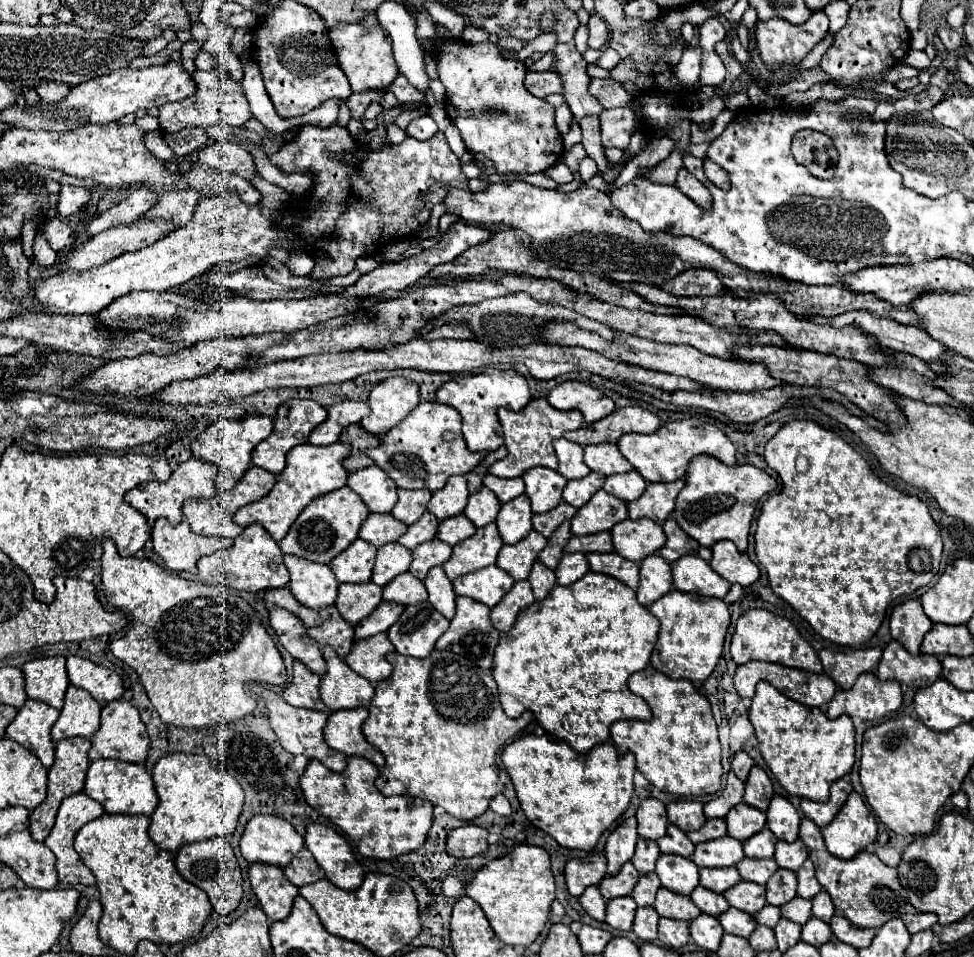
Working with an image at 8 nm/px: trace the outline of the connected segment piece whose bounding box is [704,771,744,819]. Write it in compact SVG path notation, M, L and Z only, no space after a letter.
M730 771L726 777L726 787L712 801L708 801L704 805L706 817L722 817L724 819L728 815L728 811L742 801L742 795L744 795L744 783L734 775L734 771Z

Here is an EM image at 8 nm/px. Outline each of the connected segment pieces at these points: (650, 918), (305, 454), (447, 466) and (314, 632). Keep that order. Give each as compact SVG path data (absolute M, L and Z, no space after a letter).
M638 907L636 909L636 919L634 919L634 933L642 941L656 941L656 931L658 931L658 913L654 907Z
M336 441L334 445L324 445L324 447L304 443L304 445L298 445L298 447L290 449L286 469L276 477L274 489L266 497L262 497L260 501L240 507L234 513L234 523L240 525L240 527L258 523L272 535L274 541L284 539L284 535L288 533L290 525L296 521L300 511L312 499L346 485L348 471L342 467L342 461L348 455L350 455L350 447L346 447L346 443L340 443L340 441Z
M422 401L416 405L406 419L402 419L396 427L392 427L382 443L374 449L368 449L366 455L374 459L374 463L386 471L398 487L402 489L442 489L452 475L464 475L472 471L486 453L474 453L466 447L462 439L462 417L452 407L440 405L436 401Z
M334 605L318 611L322 625L310 627L308 635L320 645L330 645L340 657L346 657L354 645L354 627L346 623Z

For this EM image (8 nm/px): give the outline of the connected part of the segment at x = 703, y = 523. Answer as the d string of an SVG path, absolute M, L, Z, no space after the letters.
M698 455L688 463L686 487L676 499L676 515L672 513L672 517L692 539L702 543L702 547L712 547L722 539L730 539L736 543L738 551L746 551L756 505L760 497L774 491L776 485L774 477L752 465L726 467L710 455Z

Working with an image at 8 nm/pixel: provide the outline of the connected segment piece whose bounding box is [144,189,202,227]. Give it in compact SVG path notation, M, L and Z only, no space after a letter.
M194 189L186 191L168 191L160 195L158 203L144 215L146 219L168 219L176 227L186 225L192 219L196 203L202 199L202 195Z

